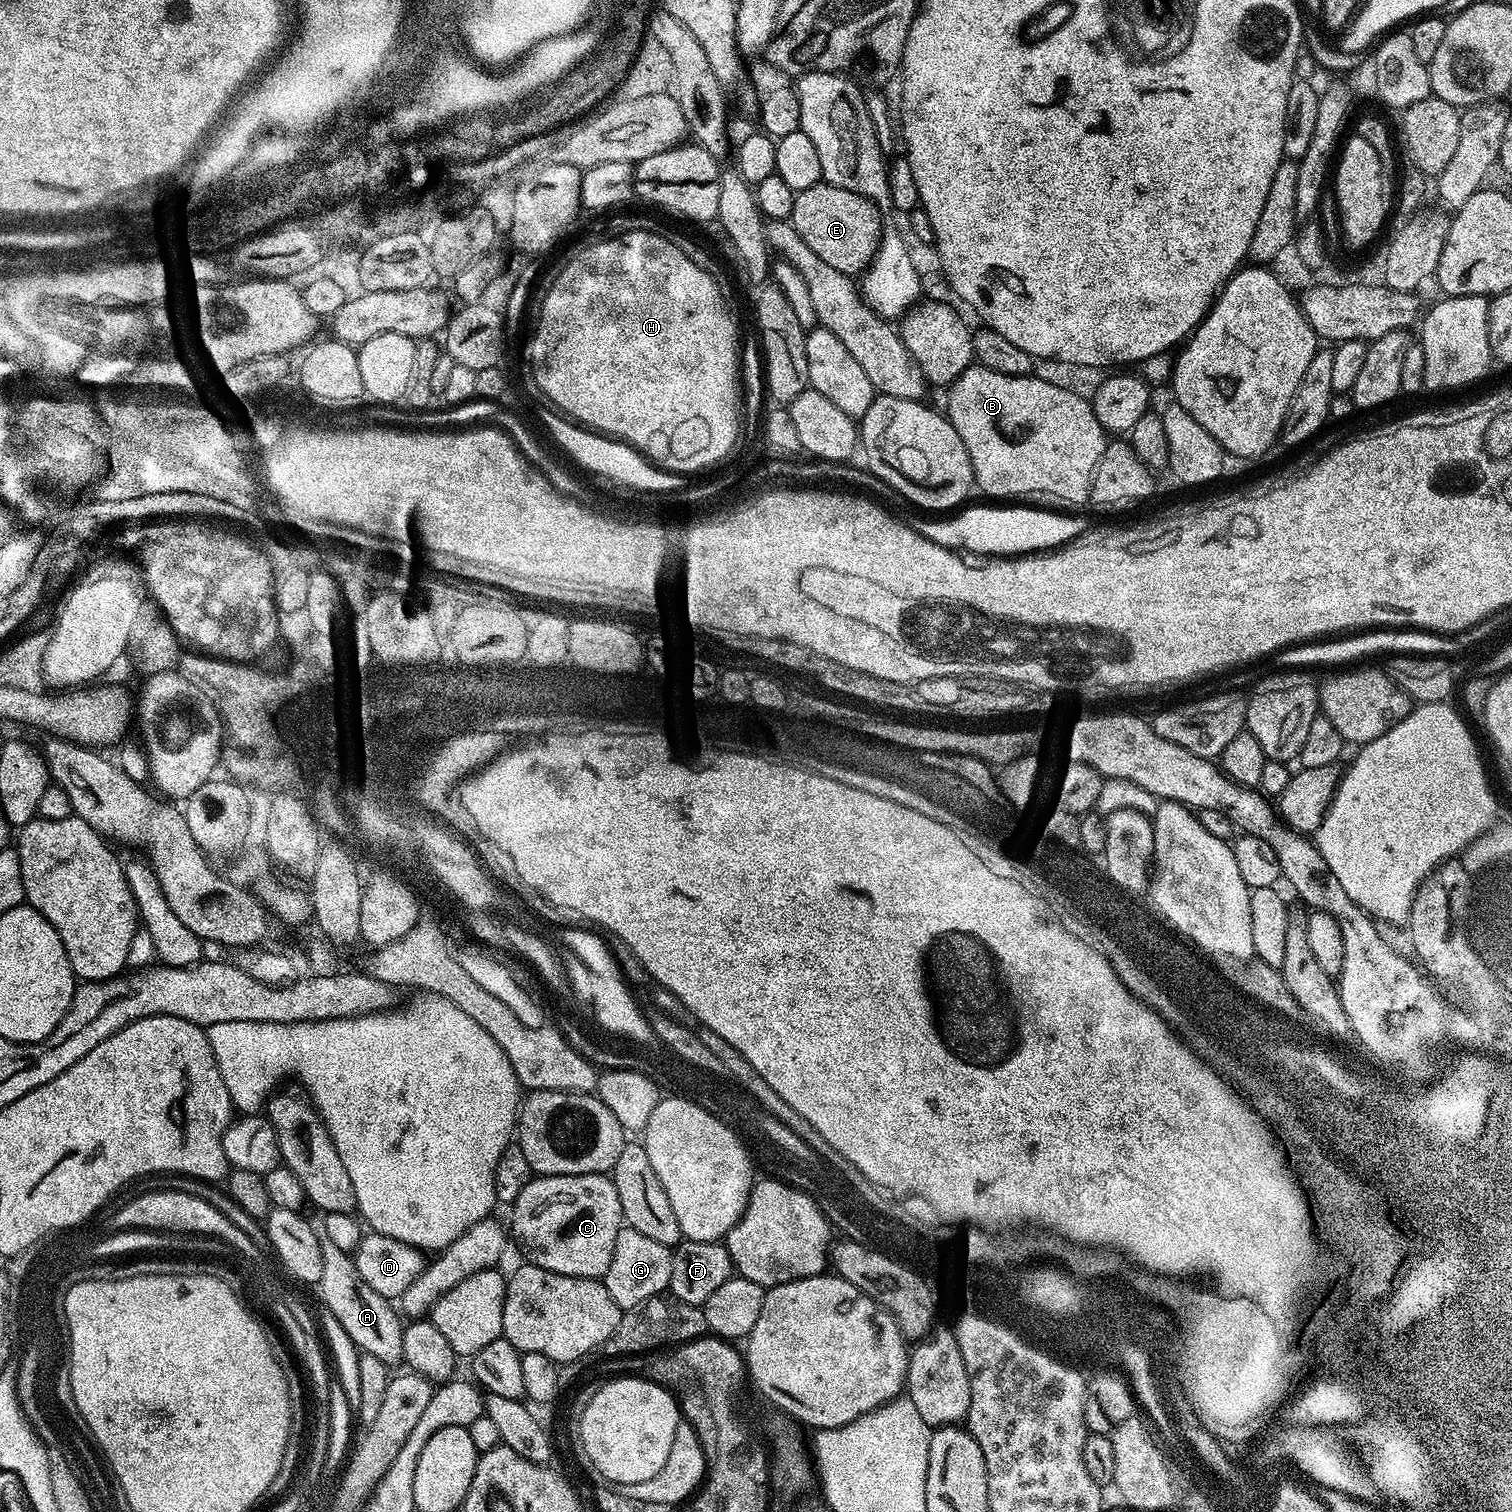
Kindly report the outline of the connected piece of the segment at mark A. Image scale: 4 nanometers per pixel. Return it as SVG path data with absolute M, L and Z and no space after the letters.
M323 1219L311 1221L314 1234L320 1237L322 1250L322 1278L318 1285L320 1300L327 1312L334 1314L338 1322L342 1322L342 1330L350 1334L361 1353L378 1358L389 1366L399 1365L402 1361L402 1334L404 1324L402 1316L394 1307L393 1301L387 1300L382 1294L370 1290L366 1282L362 1282L362 1274L358 1274L355 1259L349 1253L338 1250L330 1238L326 1238L326 1226Z

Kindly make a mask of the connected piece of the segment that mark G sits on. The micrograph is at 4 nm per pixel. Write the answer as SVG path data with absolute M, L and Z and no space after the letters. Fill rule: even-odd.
M621 1226L618 1239L614 1242L614 1258L610 1258L610 1270L602 1278L610 1298L621 1310L631 1310L645 1304L650 1298L669 1291L670 1270L672 1269L672 1249L646 1238L638 1230Z

